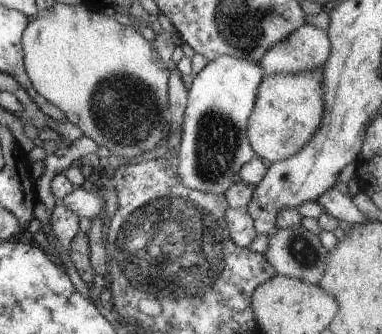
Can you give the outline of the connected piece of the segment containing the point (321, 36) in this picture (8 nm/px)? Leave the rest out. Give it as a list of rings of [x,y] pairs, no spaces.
[[[302,24],[286,41],[273,45],[258,62],[266,76],[297,74],[322,68],[330,52],[327,31]]]

